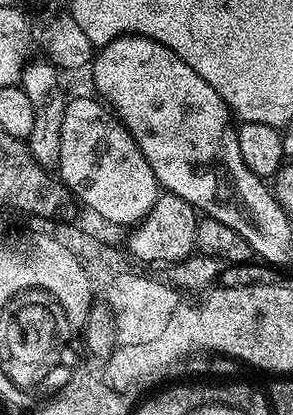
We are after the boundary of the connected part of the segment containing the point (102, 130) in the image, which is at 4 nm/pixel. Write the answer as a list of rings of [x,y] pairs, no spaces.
[[[72,97],[65,105],[57,175],[84,209],[97,211],[120,226],[138,226],[160,198],[159,180],[123,121],[102,101],[93,98]]]

